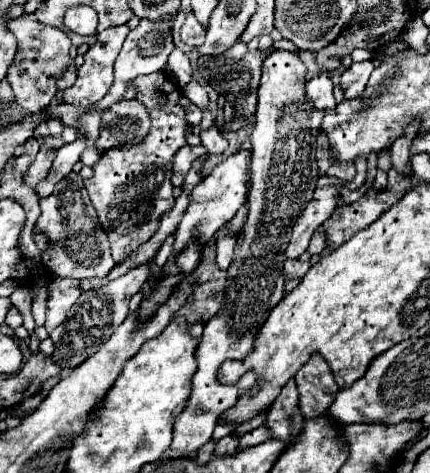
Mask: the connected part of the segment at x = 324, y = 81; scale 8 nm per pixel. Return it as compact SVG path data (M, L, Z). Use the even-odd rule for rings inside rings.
M326 74L314 76L312 80L306 82L306 96L312 100L312 104L320 112L328 112L336 108L336 100L332 96L332 80Z

